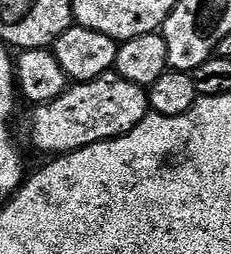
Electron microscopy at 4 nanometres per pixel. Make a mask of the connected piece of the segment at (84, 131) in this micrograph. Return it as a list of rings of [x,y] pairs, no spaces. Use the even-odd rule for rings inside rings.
[[[115,72],[93,82],[73,84],[53,102],[38,105],[33,114],[33,142],[45,156],[70,154],[96,142],[110,142],[131,132],[150,113],[149,96],[144,86],[131,84]]]

